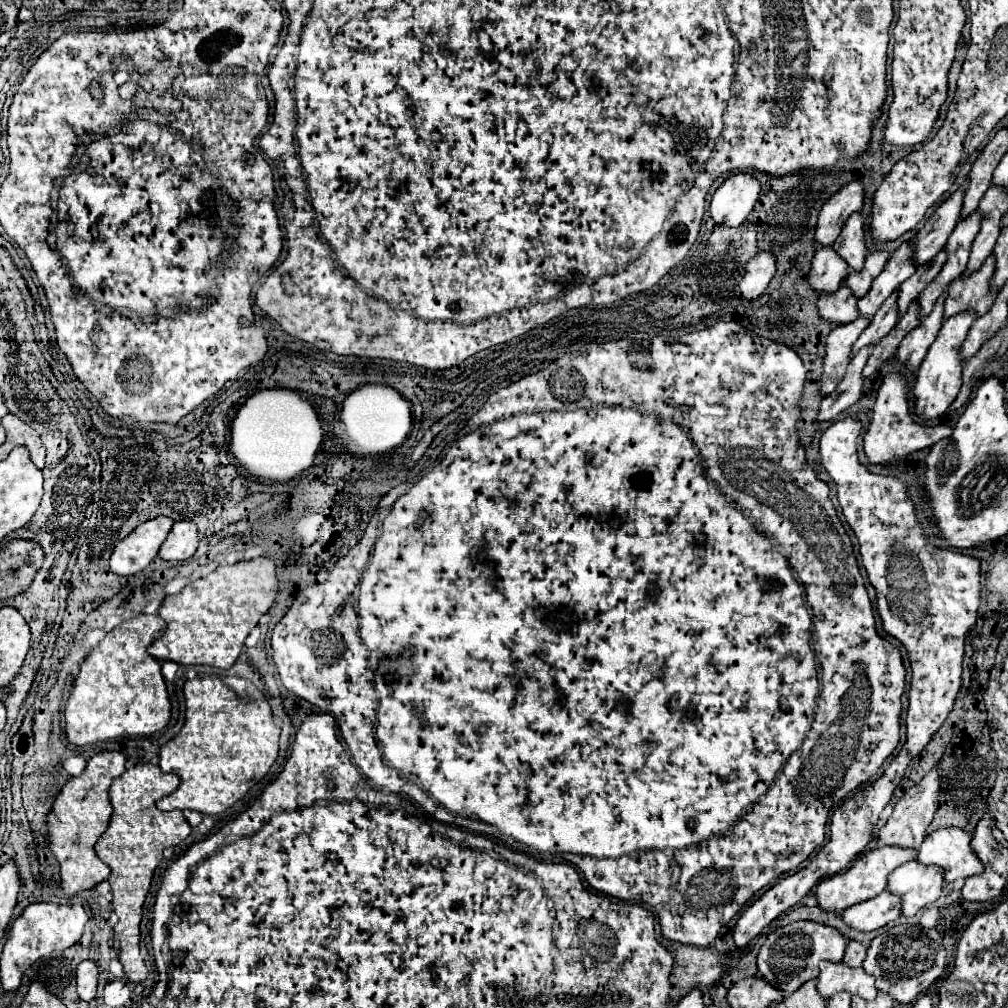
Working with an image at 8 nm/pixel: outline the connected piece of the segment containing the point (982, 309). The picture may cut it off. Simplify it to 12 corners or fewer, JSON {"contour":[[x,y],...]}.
{"contour":[[995,258],[957,278],[947,290],[945,318],[973,310],[977,318],[993,306],[989,290]]}

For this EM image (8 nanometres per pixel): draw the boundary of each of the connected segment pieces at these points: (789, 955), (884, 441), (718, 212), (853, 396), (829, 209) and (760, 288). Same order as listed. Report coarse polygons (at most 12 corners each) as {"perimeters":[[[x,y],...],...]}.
{"perimeters":[[[793,922],[767,936],[757,970],[783,996],[841,962],[837,928]],[[887,374],[863,450],[871,464],[905,460],[953,428],[913,424],[907,380]],[[749,174],[713,194],[715,226],[741,226],[761,194]],[[873,346],[851,358],[837,390],[821,402],[819,422],[851,408],[863,392],[863,366]],[[849,182],[821,208],[815,246],[831,246],[863,206],[863,186]],[[771,252],[751,258],[739,284],[743,300],[759,298],[775,276]]]}

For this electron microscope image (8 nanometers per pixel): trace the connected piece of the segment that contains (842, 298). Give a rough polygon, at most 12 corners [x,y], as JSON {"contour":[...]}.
{"contour":[[841,284],[817,298],[821,320],[833,326],[857,318],[857,298]]}

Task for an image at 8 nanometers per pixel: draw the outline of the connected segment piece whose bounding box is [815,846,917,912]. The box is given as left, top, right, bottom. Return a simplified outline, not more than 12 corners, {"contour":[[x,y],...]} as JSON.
{"contour":[[875,848],[817,884],[817,906],[841,912],[881,894],[915,850]]}

